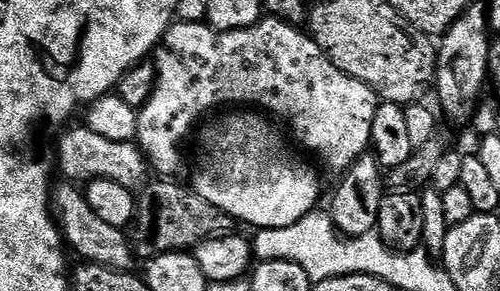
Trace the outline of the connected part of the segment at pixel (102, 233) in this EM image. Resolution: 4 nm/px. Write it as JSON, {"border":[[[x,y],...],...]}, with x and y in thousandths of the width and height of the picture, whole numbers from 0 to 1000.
{"border":[[[122,622],[102,670],[102,698],[110,715],[114,777],[122,787],[122,818],[130,825],[136,859],[146,863],[172,904],[196,904],[202,918],[220,918],[226,931],[264,935],[270,866],[260,821],[244,784],[230,773],[214,773],[174,704],[170,674],[160,639],[138,622]]]}

